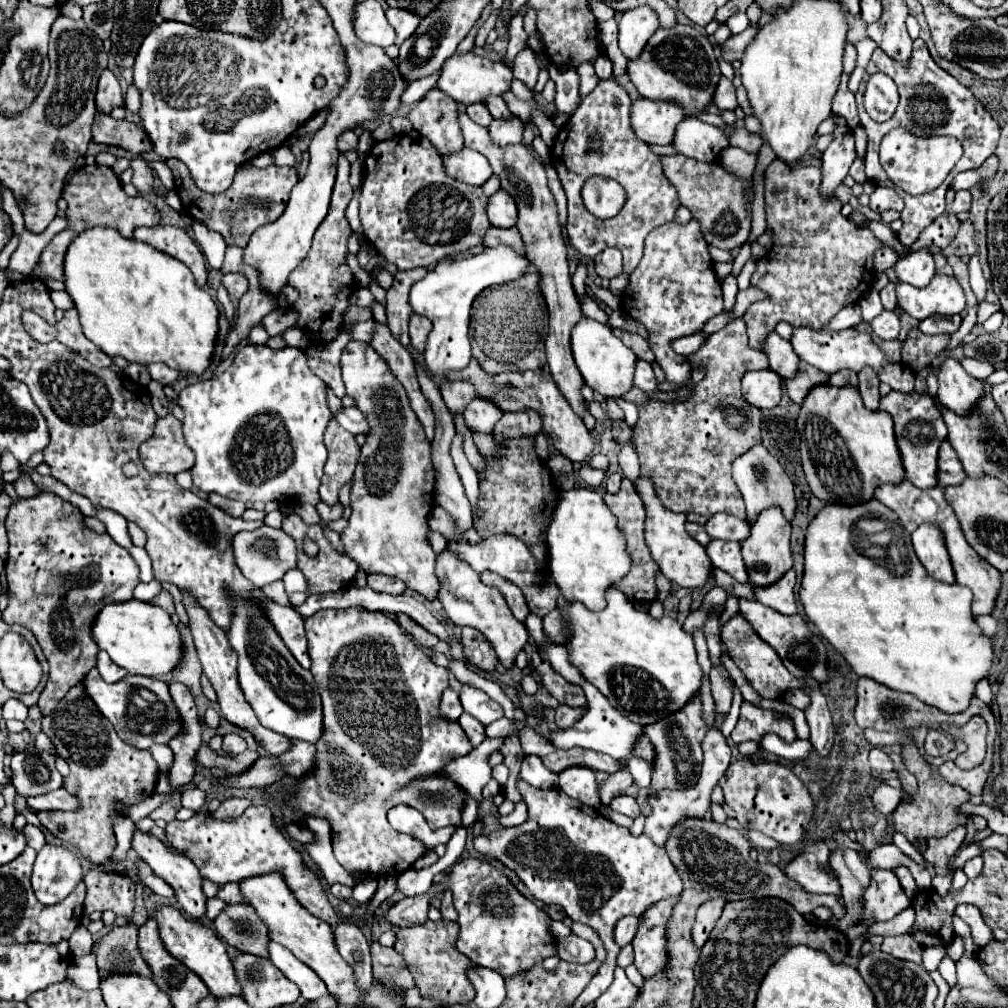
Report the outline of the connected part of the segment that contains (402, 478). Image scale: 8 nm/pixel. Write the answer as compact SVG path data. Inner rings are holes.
M350 341L340 359L342 365L342 379L346 383L346 393L358 403L358 409L366 415L368 423L372 425L372 435L366 437L362 447L362 455L358 459L358 467L354 473L354 485L350 491L350 507L352 515L348 519L348 527L342 531L344 555L360 565L366 573L384 573L390 577L398 577L410 591L420 593L424 599L434 601L438 599L440 581L434 571L436 553L426 543L428 531L428 513L432 511L432 493L434 493L434 471L430 461L430 441L416 419L408 397L404 395L404 387L396 383L392 371L376 351L362 343Z

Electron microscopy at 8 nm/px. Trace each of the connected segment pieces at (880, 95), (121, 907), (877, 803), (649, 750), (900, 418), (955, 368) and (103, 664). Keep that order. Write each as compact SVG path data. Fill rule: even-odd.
M874 73L866 81L866 91L864 91L864 109L866 113L882 123L888 121L899 103L898 89L894 81L884 73Z
M92 867L84 875L86 903L84 913L90 915L96 909L112 909L118 917L132 917L134 913L134 883L120 873L106 873Z
M878 785L876 787L876 793L872 797L874 807L882 815L890 815L898 807L900 801L902 801L902 791L900 789L894 789L894 787L888 787L888 785Z
M646 733L638 737L634 753L636 753L636 757L640 757L640 759L646 759L650 765L654 765L656 751L654 751L654 747L652 747L652 743L650 743L650 739L648 739L648 735L646 735Z
M890 391L886 397L882 397L880 409L894 419L896 441L904 461L906 479L920 489L936 487L938 485L938 449L940 449L940 443L946 439L948 429L940 411L934 407L932 397L918 395L918 393L900 395L898 391Z
M952 357L942 363L938 385L940 403L962 417L966 417L984 395L984 385L978 379L970 377L964 367Z
M106 651L98 653L98 665L96 665L96 669L106 679L106 683L118 683L118 681L122 681L128 675L128 671L124 671L116 663L112 663L112 659L108 657Z

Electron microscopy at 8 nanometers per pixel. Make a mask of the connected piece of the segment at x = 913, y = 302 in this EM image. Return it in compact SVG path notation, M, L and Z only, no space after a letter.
M934 275L932 283L924 289L908 287L906 283L898 283L896 289L898 305L916 321L924 321L932 315L960 315L966 305L958 279L948 275Z

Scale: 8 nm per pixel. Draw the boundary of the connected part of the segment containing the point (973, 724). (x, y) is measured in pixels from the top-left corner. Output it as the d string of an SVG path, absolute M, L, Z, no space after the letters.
M972 717L964 727L958 727L958 729L948 727L948 731L958 735L968 747L962 755L958 755L958 767L960 769L978 767L978 763L982 763L984 755L986 755L986 723L984 723L984 719Z

